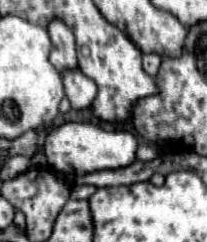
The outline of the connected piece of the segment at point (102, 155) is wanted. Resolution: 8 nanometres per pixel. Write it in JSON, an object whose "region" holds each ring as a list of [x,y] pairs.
{"region":[[[68,122],[54,128],[44,142],[44,154],[48,158],[48,164],[66,176],[68,174],[84,176],[98,170],[126,168],[136,160],[136,148],[138,148],[138,140],[132,132],[126,130],[108,132],[100,126],[78,124],[78,122]]]}

